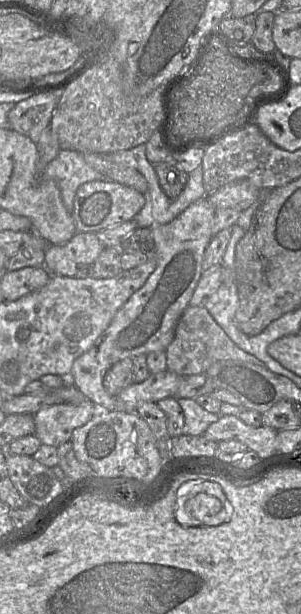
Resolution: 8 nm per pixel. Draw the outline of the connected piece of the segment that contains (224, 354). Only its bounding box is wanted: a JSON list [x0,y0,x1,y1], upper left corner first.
[166,306,265,377]

